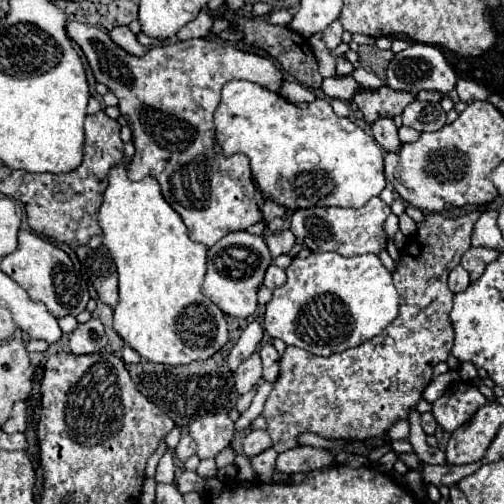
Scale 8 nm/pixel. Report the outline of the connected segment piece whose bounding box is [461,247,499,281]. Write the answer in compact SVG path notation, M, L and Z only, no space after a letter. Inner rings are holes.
M471 247L463 257L461 257L461 265L469 271L471 281L479 279L481 273L485 271L487 263L495 261L499 257L499 251L489 249L489 247Z

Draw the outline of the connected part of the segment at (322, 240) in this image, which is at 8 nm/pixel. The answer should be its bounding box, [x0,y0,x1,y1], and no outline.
[291,197,391,255]

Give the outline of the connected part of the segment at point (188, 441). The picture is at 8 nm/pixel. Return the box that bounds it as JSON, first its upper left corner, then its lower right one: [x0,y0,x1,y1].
[175,431,197,461]

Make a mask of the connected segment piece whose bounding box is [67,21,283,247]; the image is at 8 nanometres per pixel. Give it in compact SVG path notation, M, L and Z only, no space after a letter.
M77 21L67 23L67 35L79 43L93 69L95 79L107 85L115 93L115 97L119 99L119 111L123 117L127 117L127 125L133 133L133 145L135 145L135 155L127 165L129 179L139 181L147 175L155 177L161 185L163 199L181 215L183 223L189 229L189 237L195 243L213 247L223 235L231 231L249 229L251 225L263 219L257 203L253 201L257 185L251 179L249 159L245 155L229 155L229 157L223 155L219 143L209 141L209 133L215 133L213 113L215 107L219 107L221 89L225 83L243 79L259 83L267 91L275 93L281 91L283 75L271 59L241 51L219 39L191 39L191 41L157 45L151 47L143 57L135 57L123 51L119 45L115 45L107 33Z

